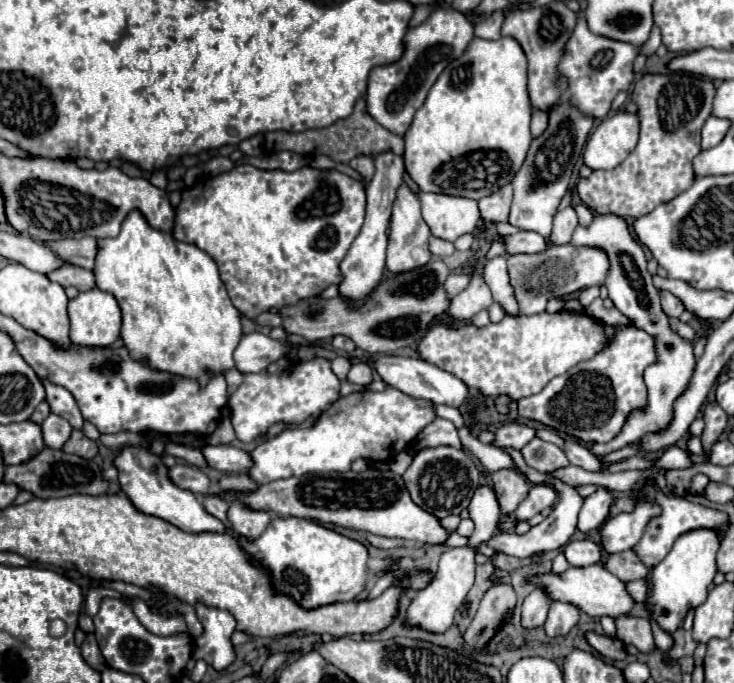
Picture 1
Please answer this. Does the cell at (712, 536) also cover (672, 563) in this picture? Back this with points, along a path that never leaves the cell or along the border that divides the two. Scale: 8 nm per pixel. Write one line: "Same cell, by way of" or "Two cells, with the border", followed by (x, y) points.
Same cell, by way of (694, 545)

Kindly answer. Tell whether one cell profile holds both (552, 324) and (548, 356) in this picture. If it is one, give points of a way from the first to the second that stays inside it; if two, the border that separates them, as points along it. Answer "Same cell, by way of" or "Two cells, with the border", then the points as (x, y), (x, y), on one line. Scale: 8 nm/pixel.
Same cell, by way of (548, 340)

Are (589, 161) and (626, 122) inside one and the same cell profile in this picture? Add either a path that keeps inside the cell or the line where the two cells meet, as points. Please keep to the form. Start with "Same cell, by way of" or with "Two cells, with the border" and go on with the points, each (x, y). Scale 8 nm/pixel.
Same cell, by way of (604, 127)

